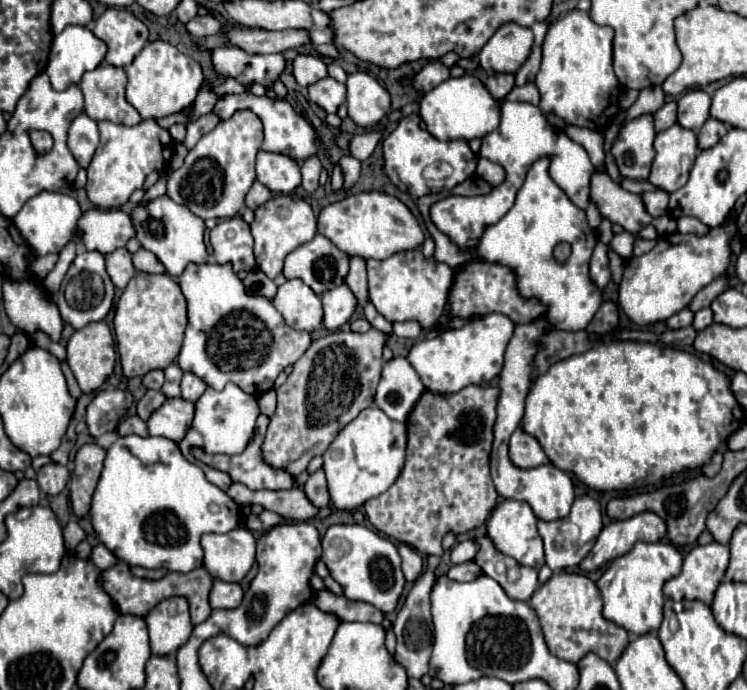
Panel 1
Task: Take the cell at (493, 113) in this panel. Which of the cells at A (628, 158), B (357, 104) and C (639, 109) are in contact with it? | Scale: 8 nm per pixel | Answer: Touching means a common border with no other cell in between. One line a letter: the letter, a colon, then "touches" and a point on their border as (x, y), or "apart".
A: apart
B: apart
C: apart

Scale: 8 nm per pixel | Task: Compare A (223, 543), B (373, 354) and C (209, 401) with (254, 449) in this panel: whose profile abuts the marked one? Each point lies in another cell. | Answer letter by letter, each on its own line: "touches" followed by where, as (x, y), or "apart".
A: apart
B: touches (266, 460)
C: touches (221, 453)

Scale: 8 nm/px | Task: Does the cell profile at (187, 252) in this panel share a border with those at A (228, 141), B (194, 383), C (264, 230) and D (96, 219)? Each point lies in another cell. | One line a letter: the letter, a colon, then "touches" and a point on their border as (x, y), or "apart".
A: touches (187, 208)
B: apart
C: apart
D: touches (132, 226)

